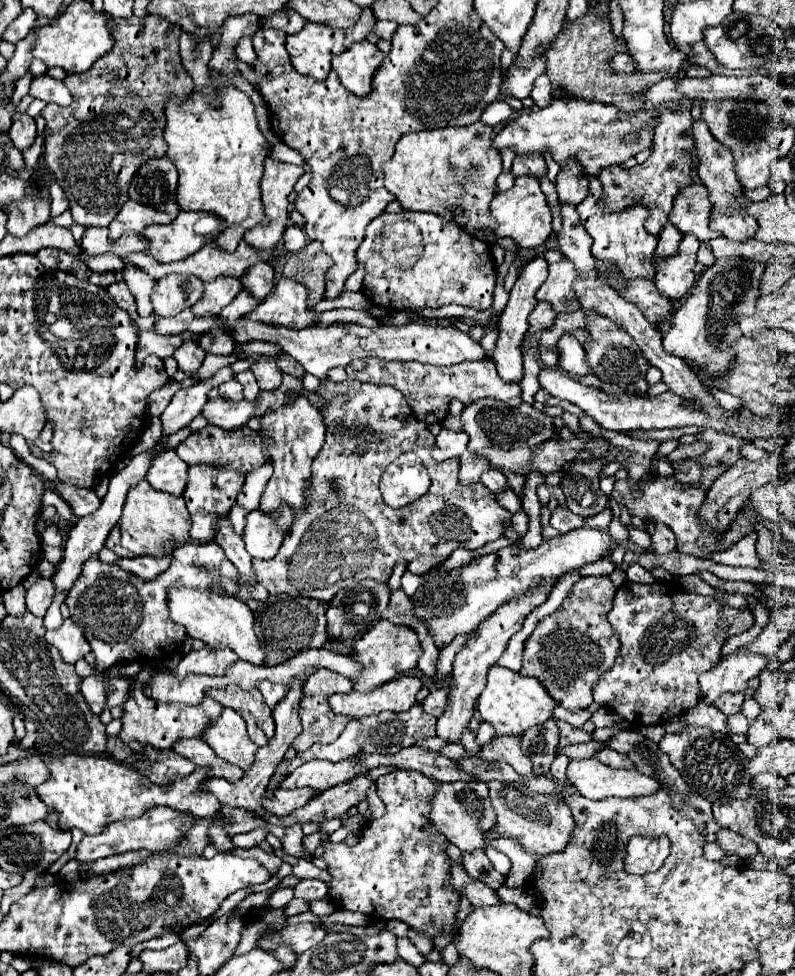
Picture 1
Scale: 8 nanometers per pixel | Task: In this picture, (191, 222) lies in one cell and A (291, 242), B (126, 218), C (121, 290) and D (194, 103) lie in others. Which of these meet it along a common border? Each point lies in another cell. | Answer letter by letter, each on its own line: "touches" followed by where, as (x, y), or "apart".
A: apart
B: touches (157, 224)
C: apart
D: touches (212, 213)

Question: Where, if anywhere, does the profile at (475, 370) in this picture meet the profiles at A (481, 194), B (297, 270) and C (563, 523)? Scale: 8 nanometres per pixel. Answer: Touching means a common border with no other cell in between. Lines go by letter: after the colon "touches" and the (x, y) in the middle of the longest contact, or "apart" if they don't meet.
A: apart
B: apart
C: apart

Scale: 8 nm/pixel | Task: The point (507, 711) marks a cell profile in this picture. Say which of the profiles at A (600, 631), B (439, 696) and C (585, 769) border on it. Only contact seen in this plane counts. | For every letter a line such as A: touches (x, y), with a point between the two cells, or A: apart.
A: touches (540, 683)
B: apart
C: apart

